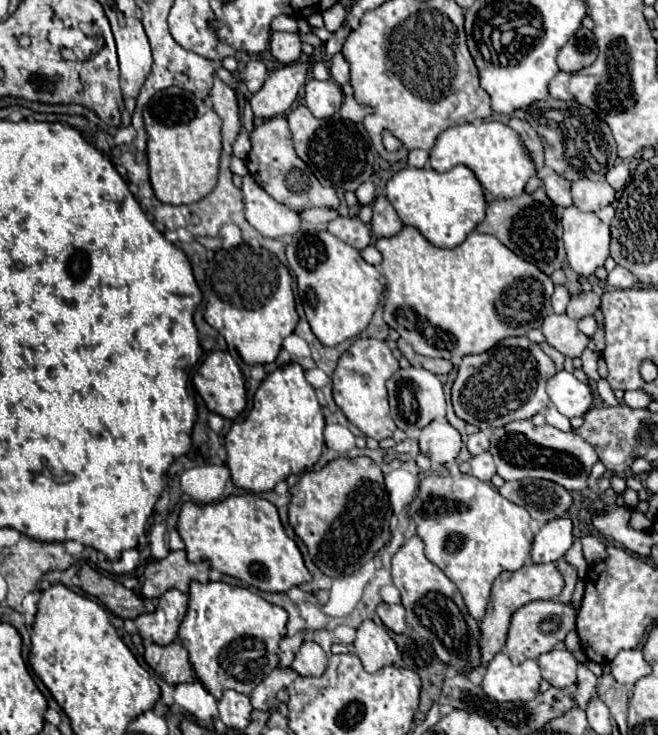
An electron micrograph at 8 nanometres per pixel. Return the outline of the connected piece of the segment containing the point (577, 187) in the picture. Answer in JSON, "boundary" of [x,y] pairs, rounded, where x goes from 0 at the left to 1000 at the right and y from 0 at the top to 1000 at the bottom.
{"boundary":[[[892,242],[877,245],[871,248],[868,264],[871,264],[871,278],[886,288],[907,288],[935,272],[935,259],[919,245],[910,248]]]}

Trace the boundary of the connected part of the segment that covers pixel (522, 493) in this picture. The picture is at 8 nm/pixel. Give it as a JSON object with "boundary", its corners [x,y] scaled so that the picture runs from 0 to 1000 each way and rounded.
{"boundary":[[[798,650],[789,656],[767,656],[758,664],[758,672],[795,688],[819,713],[856,702],[868,688],[865,667],[834,653]]]}

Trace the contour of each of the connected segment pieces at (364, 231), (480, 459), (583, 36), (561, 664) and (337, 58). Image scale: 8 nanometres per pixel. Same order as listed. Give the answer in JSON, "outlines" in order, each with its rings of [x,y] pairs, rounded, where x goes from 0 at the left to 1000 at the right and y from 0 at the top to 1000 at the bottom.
{"outlines":[[[[509,297],[506,302],[500,302],[497,313],[518,324],[521,329],[533,332],[540,340],[552,340],[555,335],[564,332],[564,310],[558,305],[552,305],[546,297]]],[[[731,615],[728,620],[719,620],[713,629],[716,629],[716,645],[722,650],[743,656],[752,648],[752,629],[743,615]]],[[[880,38],[865,57],[850,68],[847,90],[856,98],[880,98],[892,90],[898,90],[907,79],[907,60],[904,49],[892,38]]],[[[837,884],[816,895],[825,922],[843,936],[862,936],[874,931],[877,898],[865,884]]],[[[518,71],[503,79],[503,106],[518,117],[532,110],[530,84],[524,82],[524,76]]]]}

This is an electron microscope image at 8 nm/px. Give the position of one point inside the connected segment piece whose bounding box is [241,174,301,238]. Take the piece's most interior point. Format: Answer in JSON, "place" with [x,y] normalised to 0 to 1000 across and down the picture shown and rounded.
{"place":[413,298]}

